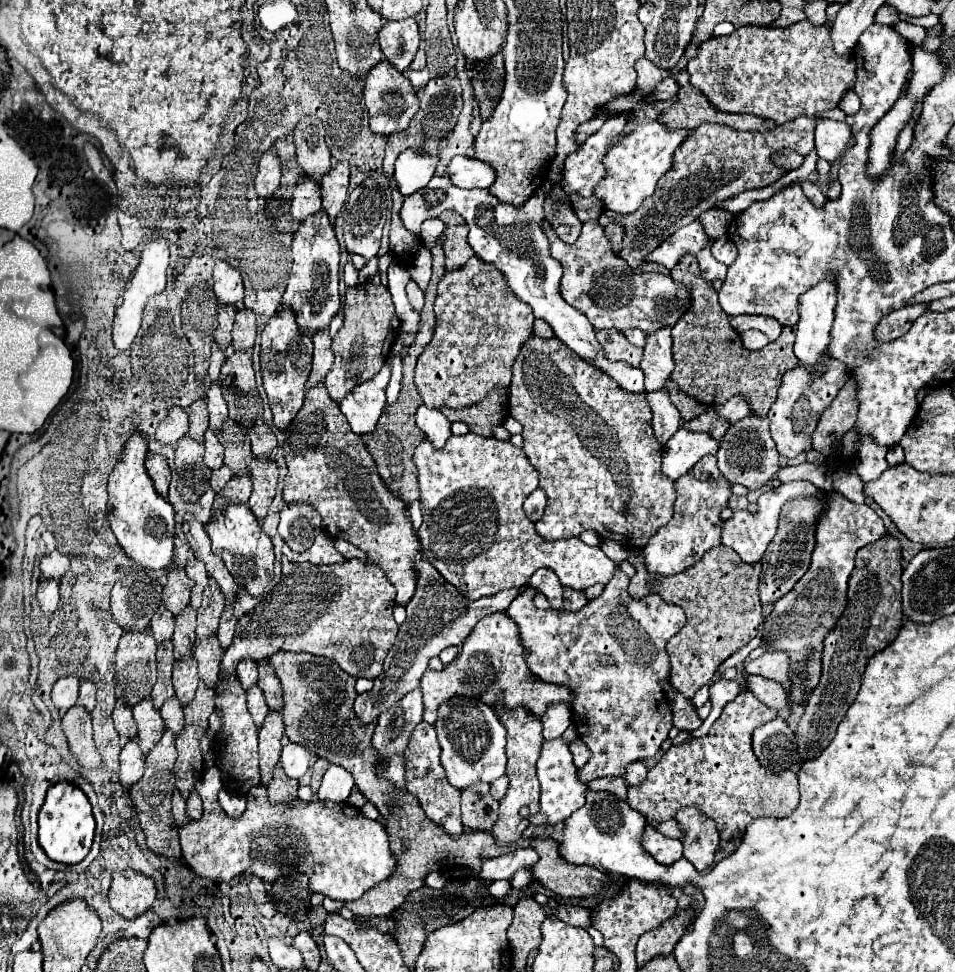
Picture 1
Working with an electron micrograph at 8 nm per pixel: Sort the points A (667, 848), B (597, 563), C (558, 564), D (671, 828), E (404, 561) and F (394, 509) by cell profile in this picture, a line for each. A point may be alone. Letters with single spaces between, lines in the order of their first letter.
A
B C
D
E F

